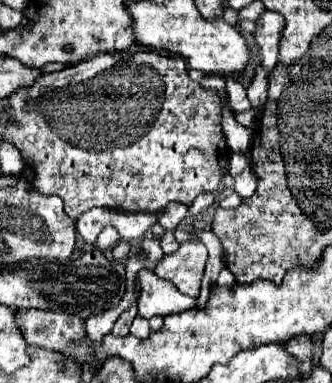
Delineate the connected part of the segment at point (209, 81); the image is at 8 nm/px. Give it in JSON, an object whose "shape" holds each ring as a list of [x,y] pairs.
{"shape":[[[203,76],[203,78],[199,80],[199,84],[201,84],[203,88],[215,88],[221,98],[225,96],[225,80],[223,80],[221,76]]]}

